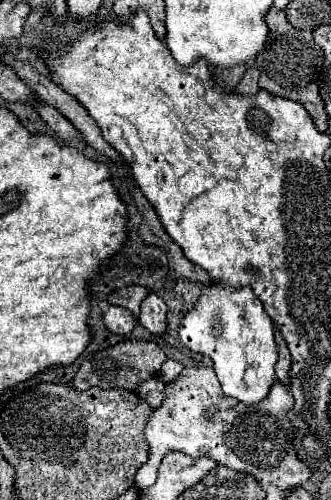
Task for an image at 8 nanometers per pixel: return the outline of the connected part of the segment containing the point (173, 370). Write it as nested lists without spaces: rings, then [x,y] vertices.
[[[167,360],[167,362],[163,364],[161,372],[159,372],[159,378],[167,384],[167,382],[175,380],[175,376],[177,376],[181,370],[183,370],[183,366],[181,366],[179,362],[175,362],[175,360]]]

